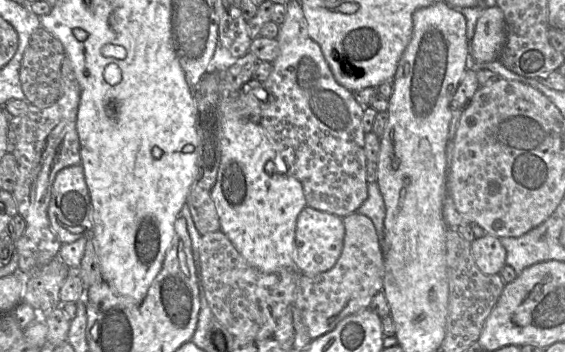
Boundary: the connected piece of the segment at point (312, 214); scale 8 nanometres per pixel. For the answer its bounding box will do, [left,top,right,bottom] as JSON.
[293,205,345,276]

